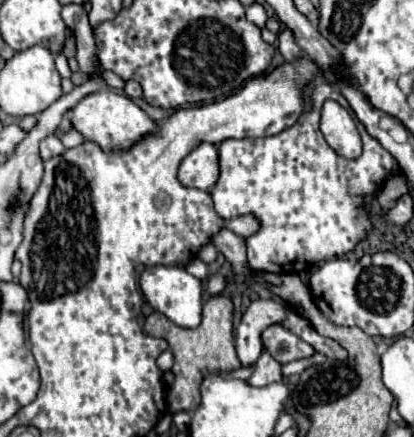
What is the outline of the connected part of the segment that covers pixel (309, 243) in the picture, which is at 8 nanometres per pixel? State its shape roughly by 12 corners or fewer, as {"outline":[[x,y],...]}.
{"outline":[[330,82],[266,138],[224,140],[216,212],[254,214],[254,272],[342,258],[398,172],[364,124],[338,156],[318,118]]}

